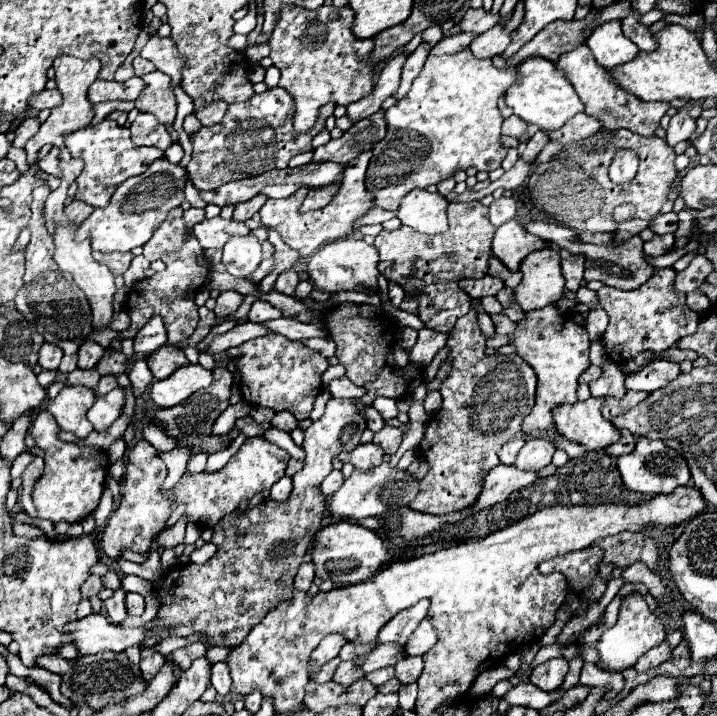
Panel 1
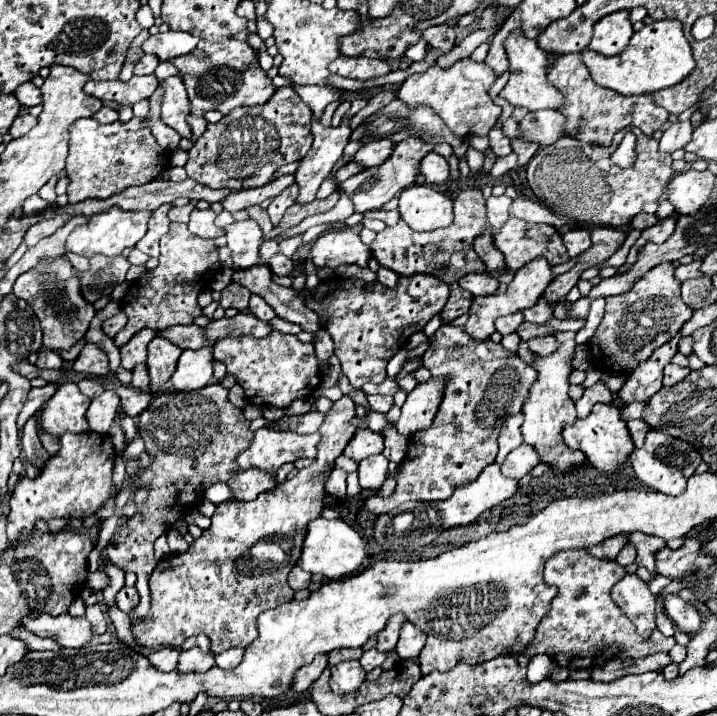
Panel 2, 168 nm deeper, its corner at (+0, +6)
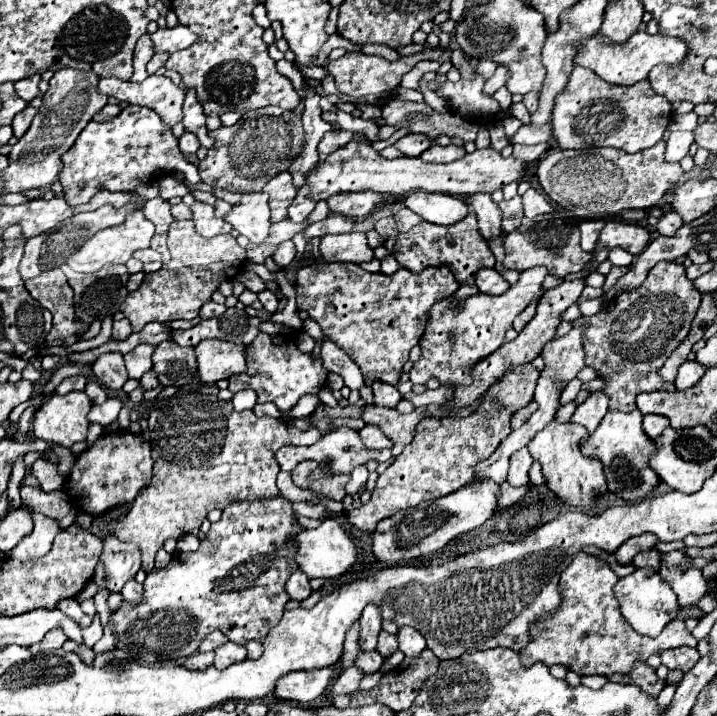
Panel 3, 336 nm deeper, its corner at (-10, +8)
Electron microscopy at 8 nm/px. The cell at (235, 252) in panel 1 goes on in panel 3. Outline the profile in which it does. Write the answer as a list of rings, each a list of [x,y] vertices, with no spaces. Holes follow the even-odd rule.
[[[246,192],[224,218],[250,242],[260,244],[270,230],[270,208],[266,192]]]

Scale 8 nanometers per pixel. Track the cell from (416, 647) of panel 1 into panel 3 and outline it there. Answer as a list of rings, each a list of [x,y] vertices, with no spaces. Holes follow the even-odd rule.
[[[410,626],[400,628],[398,634],[396,634],[396,638],[398,638],[398,648],[400,648],[406,656],[418,656],[418,654],[426,648],[424,636],[422,636],[418,630],[410,628]]]

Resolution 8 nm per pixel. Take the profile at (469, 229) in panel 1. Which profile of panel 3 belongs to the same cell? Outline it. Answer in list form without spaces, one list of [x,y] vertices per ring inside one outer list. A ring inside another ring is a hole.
[[[470,212],[464,220],[452,224],[452,226],[438,226],[432,222],[422,222],[418,226],[414,226],[412,230],[402,232],[396,240],[394,258],[398,260],[400,266],[404,266],[412,272],[422,272],[428,266],[446,266],[454,272],[454,276],[460,284],[474,284],[478,270],[494,268],[494,264],[496,264],[496,258],[490,252],[488,242],[478,232],[474,212]]]

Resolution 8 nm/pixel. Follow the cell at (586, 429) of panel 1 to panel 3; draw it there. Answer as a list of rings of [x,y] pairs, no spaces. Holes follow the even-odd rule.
[[[638,408],[632,410],[630,414],[626,414],[626,412],[608,412],[608,414],[602,418],[598,430],[582,444],[582,454],[584,454],[584,456],[596,458],[596,460],[600,460],[600,462],[604,464],[604,476],[606,476],[606,482],[608,482],[608,490],[610,490],[612,494],[620,496],[620,498],[626,500],[626,502],[638,502],[638,500],[650,496],[650,494],[656,490],[656,486],[660,484],[658,474],[648,466],[648,460],[650,460],[650,456],[652,456],[654,452],[656,452],[656,442],[650,440],[650,438],[646,436],[646,432],[642,430],[642,414],[638,412]]]

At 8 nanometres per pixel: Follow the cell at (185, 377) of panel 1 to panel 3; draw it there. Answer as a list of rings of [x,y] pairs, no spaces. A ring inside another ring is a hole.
[[[202,340],[196,346],[198,378],[204,384],[216,384],[218,380],[246,372],[246,344],[224,340]]]

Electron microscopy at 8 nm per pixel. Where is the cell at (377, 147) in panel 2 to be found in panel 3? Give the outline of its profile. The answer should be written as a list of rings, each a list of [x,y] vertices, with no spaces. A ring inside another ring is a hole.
[[[408,134],[400,138],[394,146],[400,148],[406,156],[420,156],[426,148],[430,148],[430,138],[426,134]]]

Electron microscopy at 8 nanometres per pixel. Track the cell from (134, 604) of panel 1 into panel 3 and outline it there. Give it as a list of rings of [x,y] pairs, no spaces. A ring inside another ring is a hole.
[[[132,578],[130,582],[126,582],[126,586],[122,588],[120,594],[124,596],[126,602],[140,602],[140,598],[142,598],[142,584],[138,584],[138,582]]]

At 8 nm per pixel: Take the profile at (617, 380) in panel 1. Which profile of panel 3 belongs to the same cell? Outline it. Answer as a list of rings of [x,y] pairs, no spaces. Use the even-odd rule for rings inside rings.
[[[592,392],[588,396],[588,400],[582,406],[576,408],[576,412],[574,412],[570,422],[584,426],[588,430],[588,434],[592,434],[598,428],[598,424],[604,418],[606,412],[608,412],[606,396],[602,396],[602,392]]]

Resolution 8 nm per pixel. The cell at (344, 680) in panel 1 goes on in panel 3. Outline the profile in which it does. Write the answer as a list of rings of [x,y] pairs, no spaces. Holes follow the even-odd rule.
[[[354,666],[342,670],[342,674],[340,674],[338,680],[334,682],[330,694],[332,694],[332,696],[340,696],[340,694],[352,694],[352,692],[356,692],[360,678],[362,678],[362,672],[358,672]]]

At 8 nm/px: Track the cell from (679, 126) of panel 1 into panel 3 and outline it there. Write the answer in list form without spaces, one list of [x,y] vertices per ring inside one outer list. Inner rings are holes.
[[[672,132],[668,138],[666,160],[668,162],[680,162],[688,154],[692,142],[694,142],[692,132]]]

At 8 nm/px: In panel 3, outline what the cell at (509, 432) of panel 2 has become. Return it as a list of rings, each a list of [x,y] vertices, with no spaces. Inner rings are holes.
[[[532,400],[528,406],[524,406],[524,408],[520,408],[514,416],[512,416],[512,428],[520,428],[530,416],[532,416],[532,412],[538,408],[538,404]]]

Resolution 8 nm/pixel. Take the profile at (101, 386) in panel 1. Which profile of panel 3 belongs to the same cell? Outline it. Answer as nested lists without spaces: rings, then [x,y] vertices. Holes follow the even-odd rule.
[[[88,382],[84,392],[88,394],[88,398],[90,398],[94,404],[102,404],[102,402],[108,398],[108,396],[106,396],[106,390],[104,390],[98,382]]]

